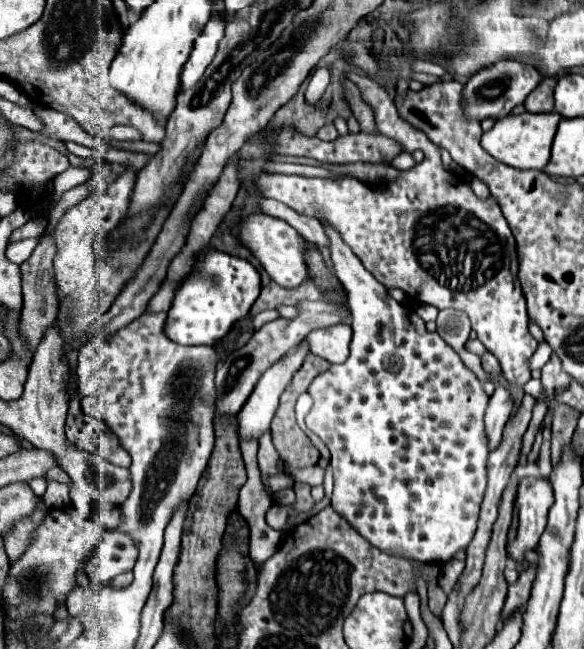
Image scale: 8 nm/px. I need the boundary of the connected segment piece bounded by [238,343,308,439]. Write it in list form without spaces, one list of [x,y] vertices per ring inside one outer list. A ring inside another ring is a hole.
[[[300,343],[296,349],[292,349],[292,351],[290,351],[288,355],[284,355],[280,361],[276,361],[276,363],[260,377],[260,381],[258,381],[258,385],[254,387],[252,395],[248,397],[246,405],[244,405],[242,411],[238,413],[238,425],[240,425],[238,435],[240,435],[240,439],[258,439],[258,437],[270,427],[270,421],[272,421],[272,417],[274,417],[274,413],[276,413],[276,409],[278,409],[278,399],[280,399],[280,395],[282,395],[282,391],[286,389],[286,385],[290,383],[292,375],[300,369],[300,365],[302,365],[302,361],[304,361],[306,355],[308,355],[308,347],[306,347],[306,343]]]

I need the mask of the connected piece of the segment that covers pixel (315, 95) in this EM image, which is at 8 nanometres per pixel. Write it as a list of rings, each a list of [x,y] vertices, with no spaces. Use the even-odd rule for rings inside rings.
[[[318,68],[310,77],[310,82],[305,93],[305,99],[310,105],[315,105],[324,94],[330,82],[329,70],[326,68]]]

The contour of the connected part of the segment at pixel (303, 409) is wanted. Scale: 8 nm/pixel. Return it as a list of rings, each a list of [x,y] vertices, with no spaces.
[[[308,393],[300,395],[300,397],[298,397],[298,403],[296,403],[296,419],[298,419],[298,425],[300,425],[306,433],[310,433],[310,431],[304,427],[304,417],[308,415],[310,407],[312,407],[312,399],[310,399],[310,395],[308,395]]]

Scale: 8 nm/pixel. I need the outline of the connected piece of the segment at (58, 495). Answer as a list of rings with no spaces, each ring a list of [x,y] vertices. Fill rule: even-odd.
[[[48,481],[48,489],[44,493],[44,501],[52,503],[52,507],[64,507],[70,501],[70,487],[64,483]]]

